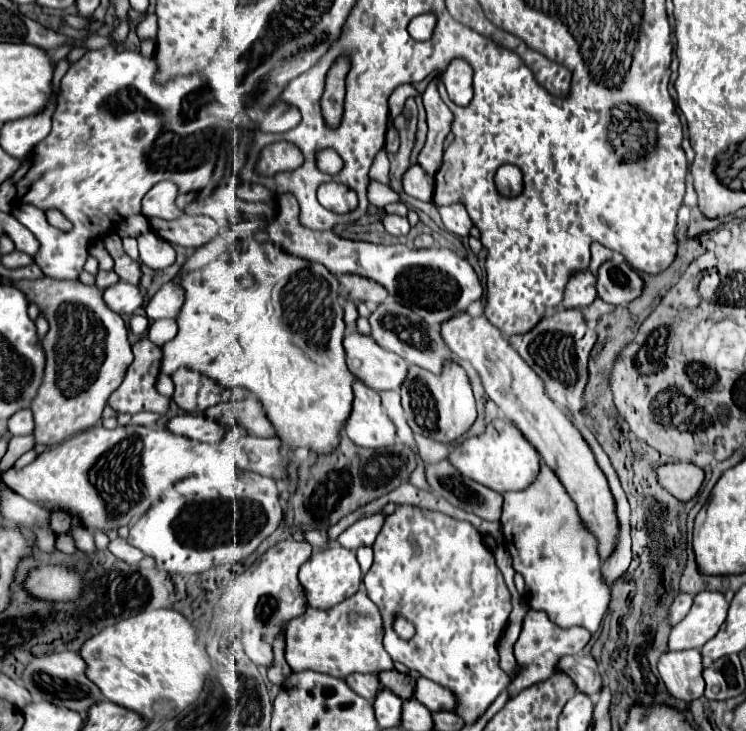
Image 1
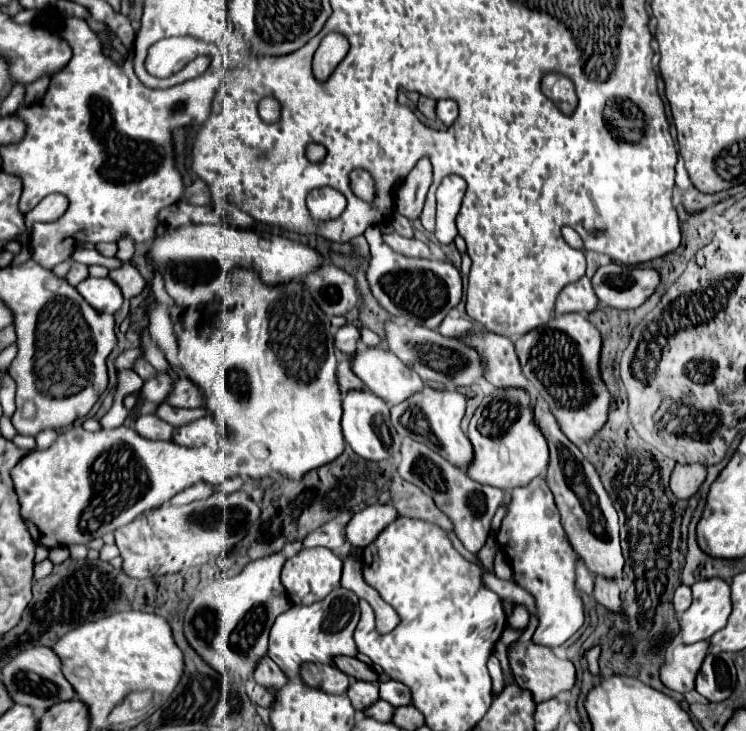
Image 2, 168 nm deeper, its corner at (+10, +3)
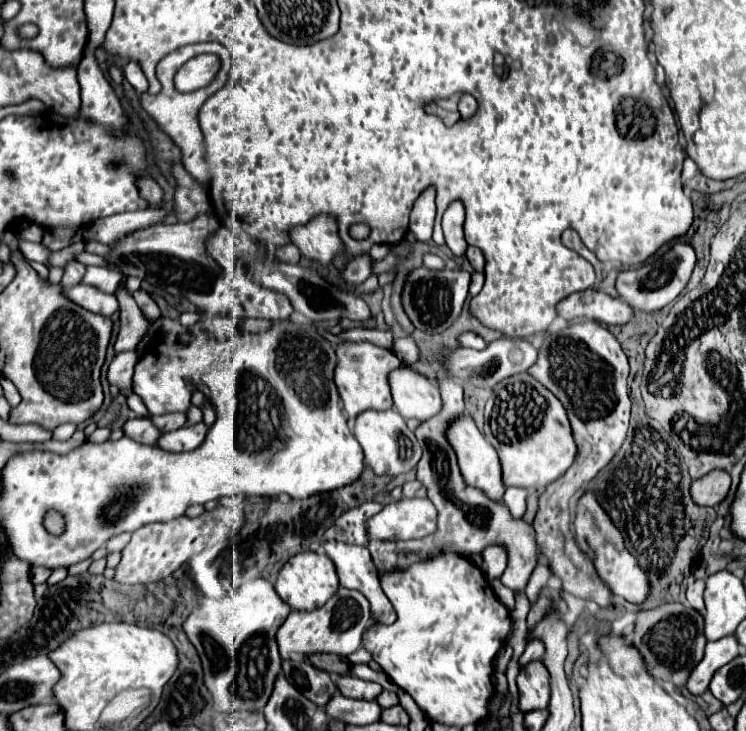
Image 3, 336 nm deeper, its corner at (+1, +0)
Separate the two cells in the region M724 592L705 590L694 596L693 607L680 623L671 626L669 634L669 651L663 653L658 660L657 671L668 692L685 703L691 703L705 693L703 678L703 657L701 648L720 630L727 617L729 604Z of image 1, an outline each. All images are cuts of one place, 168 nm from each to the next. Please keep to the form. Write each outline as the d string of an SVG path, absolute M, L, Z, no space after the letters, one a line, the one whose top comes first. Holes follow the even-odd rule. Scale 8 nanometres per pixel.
M705 590L694 596L693 607L680 623L671 626L669 650L701 649L720 630L729 604L724 592Z
M701 649L666 651L657 664L668 692L688 704L705 693L704 669Z

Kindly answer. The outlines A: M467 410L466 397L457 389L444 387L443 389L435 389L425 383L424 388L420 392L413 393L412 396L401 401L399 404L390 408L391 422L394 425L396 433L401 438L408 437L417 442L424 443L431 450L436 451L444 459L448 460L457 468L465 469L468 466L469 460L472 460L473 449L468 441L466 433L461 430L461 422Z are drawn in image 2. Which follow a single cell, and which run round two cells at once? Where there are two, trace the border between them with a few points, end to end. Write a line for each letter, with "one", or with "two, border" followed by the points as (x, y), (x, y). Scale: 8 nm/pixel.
A: one

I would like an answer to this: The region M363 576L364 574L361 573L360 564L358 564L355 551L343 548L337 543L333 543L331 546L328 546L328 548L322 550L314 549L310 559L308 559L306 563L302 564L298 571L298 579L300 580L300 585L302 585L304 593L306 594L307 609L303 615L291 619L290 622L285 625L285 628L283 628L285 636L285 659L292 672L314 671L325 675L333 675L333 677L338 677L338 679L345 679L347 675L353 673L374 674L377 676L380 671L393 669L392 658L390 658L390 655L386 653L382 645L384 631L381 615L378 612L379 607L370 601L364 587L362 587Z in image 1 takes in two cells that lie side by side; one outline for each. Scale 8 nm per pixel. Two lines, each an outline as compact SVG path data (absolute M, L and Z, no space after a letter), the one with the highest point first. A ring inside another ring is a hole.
M337 543L322 550L314 549L310 559L302 564L298 571L300 585L306 594L307 606L322 610L331 609L334 605L342 603L343 599L357 593L362 587L363 576L355 551L343 548Z
M364 587L359 588L352 597L343 599L342 603L334 605L331 609L315 609L307 606L303 615L291 619L283 628L285 636L285 659L292 672L314 671L325 675L333 675L338 679L345 679L353 673L378 675L380 671L393 669L390 655L386 653L382 645L384 635L381 615L375 605L366 594Z

